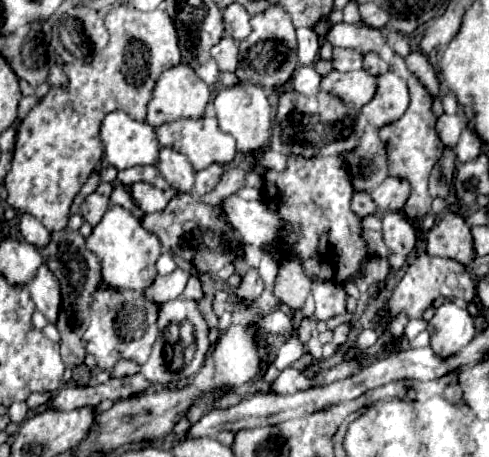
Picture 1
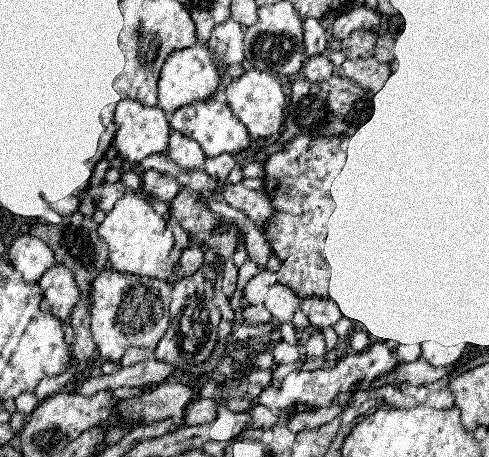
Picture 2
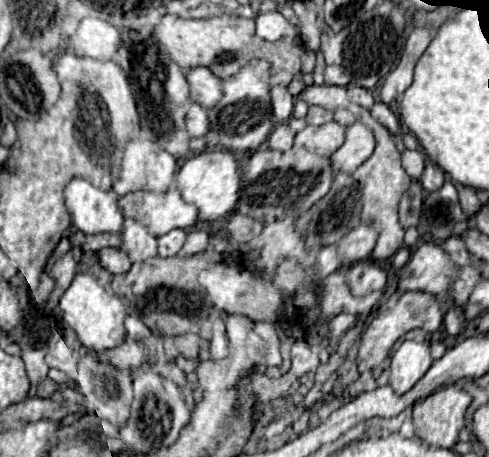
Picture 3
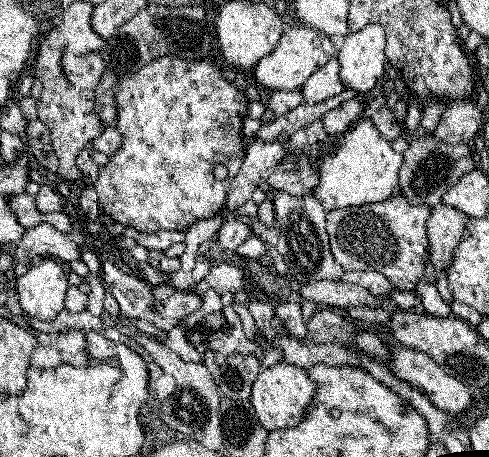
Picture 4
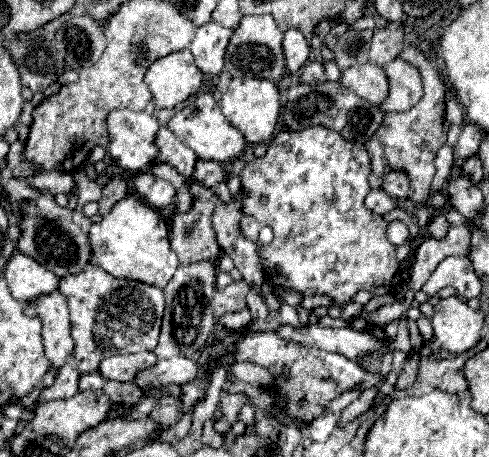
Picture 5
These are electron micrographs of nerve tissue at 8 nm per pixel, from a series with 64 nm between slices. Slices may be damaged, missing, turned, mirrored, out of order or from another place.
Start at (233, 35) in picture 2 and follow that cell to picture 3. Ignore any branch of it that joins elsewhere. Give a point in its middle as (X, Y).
(197, 124)

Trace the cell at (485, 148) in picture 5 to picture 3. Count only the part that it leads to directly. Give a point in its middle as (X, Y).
(470, 205)

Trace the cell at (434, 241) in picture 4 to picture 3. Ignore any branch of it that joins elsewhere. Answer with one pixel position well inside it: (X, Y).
(2, 300)

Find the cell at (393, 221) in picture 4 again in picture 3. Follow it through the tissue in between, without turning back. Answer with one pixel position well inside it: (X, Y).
(99, 393)

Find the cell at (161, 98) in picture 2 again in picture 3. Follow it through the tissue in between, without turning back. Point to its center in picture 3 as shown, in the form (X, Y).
(145, 169)

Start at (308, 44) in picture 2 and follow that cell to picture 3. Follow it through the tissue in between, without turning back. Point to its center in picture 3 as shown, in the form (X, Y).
(283, 100)

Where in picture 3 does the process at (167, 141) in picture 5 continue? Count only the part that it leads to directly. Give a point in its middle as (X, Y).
(139, 248)

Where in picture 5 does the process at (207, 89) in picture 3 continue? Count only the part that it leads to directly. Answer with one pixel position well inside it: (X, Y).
(226, 14)

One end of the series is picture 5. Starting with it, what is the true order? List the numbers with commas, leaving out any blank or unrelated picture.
5, 4, 2, 1, 3

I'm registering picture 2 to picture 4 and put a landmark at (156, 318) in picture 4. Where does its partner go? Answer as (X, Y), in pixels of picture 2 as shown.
(337, 397)

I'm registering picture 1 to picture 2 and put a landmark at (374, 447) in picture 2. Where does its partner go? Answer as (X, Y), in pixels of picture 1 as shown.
(384, 437)

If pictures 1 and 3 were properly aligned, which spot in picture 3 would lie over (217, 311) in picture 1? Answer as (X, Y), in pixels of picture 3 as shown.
(190, 378)

